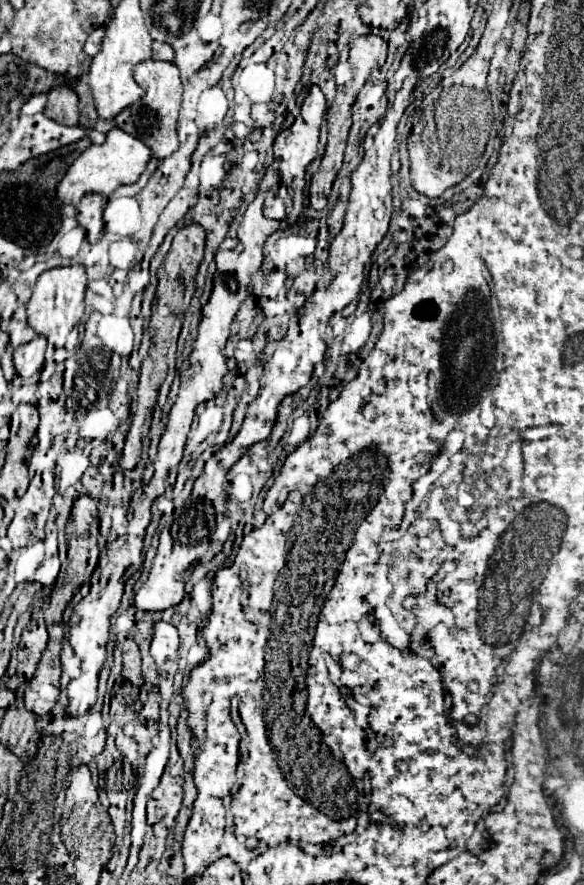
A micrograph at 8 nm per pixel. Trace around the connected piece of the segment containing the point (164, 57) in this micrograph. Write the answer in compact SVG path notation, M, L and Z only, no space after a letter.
M153 41L153 57L155 61L173 61L173 51L167 43L161 41Z

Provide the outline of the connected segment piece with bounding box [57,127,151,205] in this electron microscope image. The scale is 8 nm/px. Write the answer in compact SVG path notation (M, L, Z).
M115 127L107 133L107 139L103 145L91 145L85 149L67 169L63 179L57 185L57 197L63 201L63 205L77 205L83 195L87 193L101 193L109 195L119 185L129 185L139 179L139 175L145 171L147 161L151 159L151 151L145 143L137 141L137 137L125 133L123 129Z

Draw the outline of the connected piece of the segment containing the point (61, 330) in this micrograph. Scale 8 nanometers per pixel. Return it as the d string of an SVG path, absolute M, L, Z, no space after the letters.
M69 265L69 267L53 267L49 271L43 271L43 275L37 279L41 285L33 287L33 295L27 303L27 319L29 325L47 339L47 343L55 349L75 349L79 345L77 327L83 317L83 295L87 285L87 273L81 265Z

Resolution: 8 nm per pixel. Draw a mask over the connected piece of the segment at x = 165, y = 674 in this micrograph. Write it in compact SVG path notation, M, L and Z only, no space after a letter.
M165 621L155 623L151 657L159 673L159 689L163 695L163 703L167 703L173 695L173 677L177 673L177 649L179 649L177 629Z

